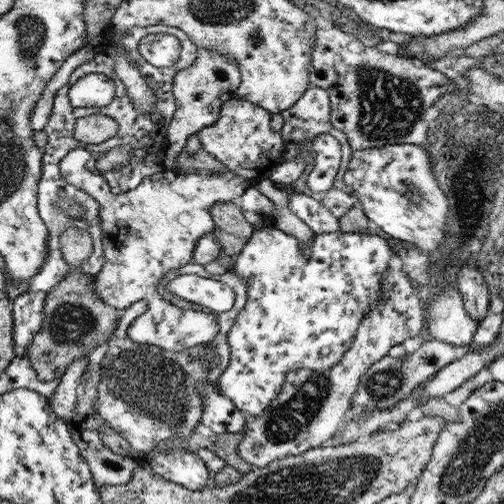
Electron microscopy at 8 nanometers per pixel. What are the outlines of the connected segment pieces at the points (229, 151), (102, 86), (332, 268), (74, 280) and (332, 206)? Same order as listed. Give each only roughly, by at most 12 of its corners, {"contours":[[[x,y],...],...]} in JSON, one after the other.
{"contours":[[[237,97],[199,130],[250,187],[285,162],[271,112]],[[100,73],[80,77],[68,92],[80,108],[114,100],[113,80]],[[255,229],[220,392],[260,416],[328,370],[382,295],[391,241]],[[60,237],[69,273],[48,291],[40,331],[25,350],[54,380],[107,342],[117,310],[79,266],[92,238]],[[348,142],[341,150],[342,164],[333,187],[310,193],[337,219],[359,202],[343,177],[354,150]]]}

